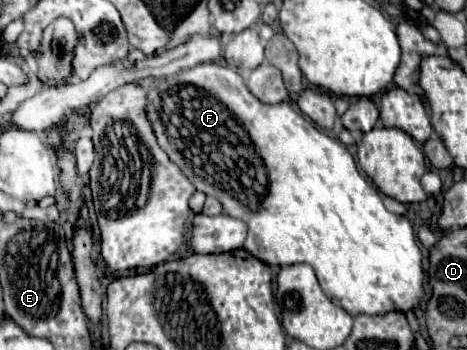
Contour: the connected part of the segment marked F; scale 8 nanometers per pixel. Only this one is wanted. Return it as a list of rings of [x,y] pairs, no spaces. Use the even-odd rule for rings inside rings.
[[[204,62],[204,64],[198,64],[196,68],[188,68],[184,72],[170,76],[170,78],[160,78],[154,84],[150,84],[146,112],[148,112],[148,120],[152,124],[152,130],[156,134],[160,148],[164,148],[164,152],[168,154],[168,158],[174,164],[178,164],[178,168],[184,172],[184,176],[188,176],[188,180],[194,184],[194,188],[204,192],[206,196],[214,196],[216,200],[220,200],[224,214],[228,214],[232,218],[240,218],[248,224],[248,236],[244,242],[244,250],[248,250],[252,256],[260,258],[262,262],[266,262],[270,266],[290,266],[290,264],[300,264],[300,262],[310,264],[314,268],[318,280],[320,280],[320,286],[324,288],[324,294],[334,304],[342,306],[352,316],[356,316],[356,314],[368,314],[368,316],[386,314],[390,310],[408,312],[408,310],[414,310],[418,306],[418,302],[424,294],[424,290],[422,290],[424,270],[422,270],[420,246],[416,242],[416,236],[414,236],[410,222],[404,216],[388,212],[382,204],[378,190],[358,172],[354,156],[342,146],[342,142],[334,136],[320,132],[312,122],[302,118],[302,114],[296,112],[290,102],[262,104],[248,90],[248,86],[244,84],[242,76],[236,70],[222,66],[218,62]]]

